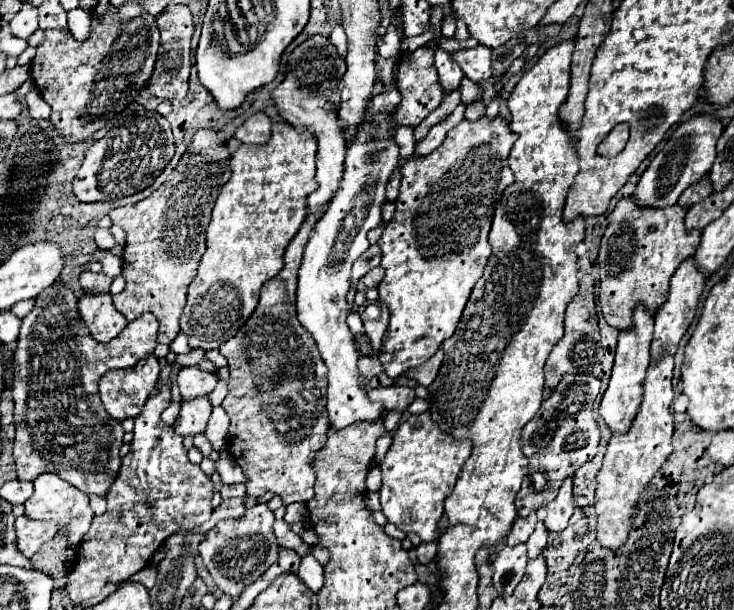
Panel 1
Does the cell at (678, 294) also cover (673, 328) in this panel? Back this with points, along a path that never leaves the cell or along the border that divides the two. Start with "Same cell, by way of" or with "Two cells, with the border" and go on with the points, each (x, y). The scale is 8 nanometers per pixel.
Same cell, by way of (676, 323)

